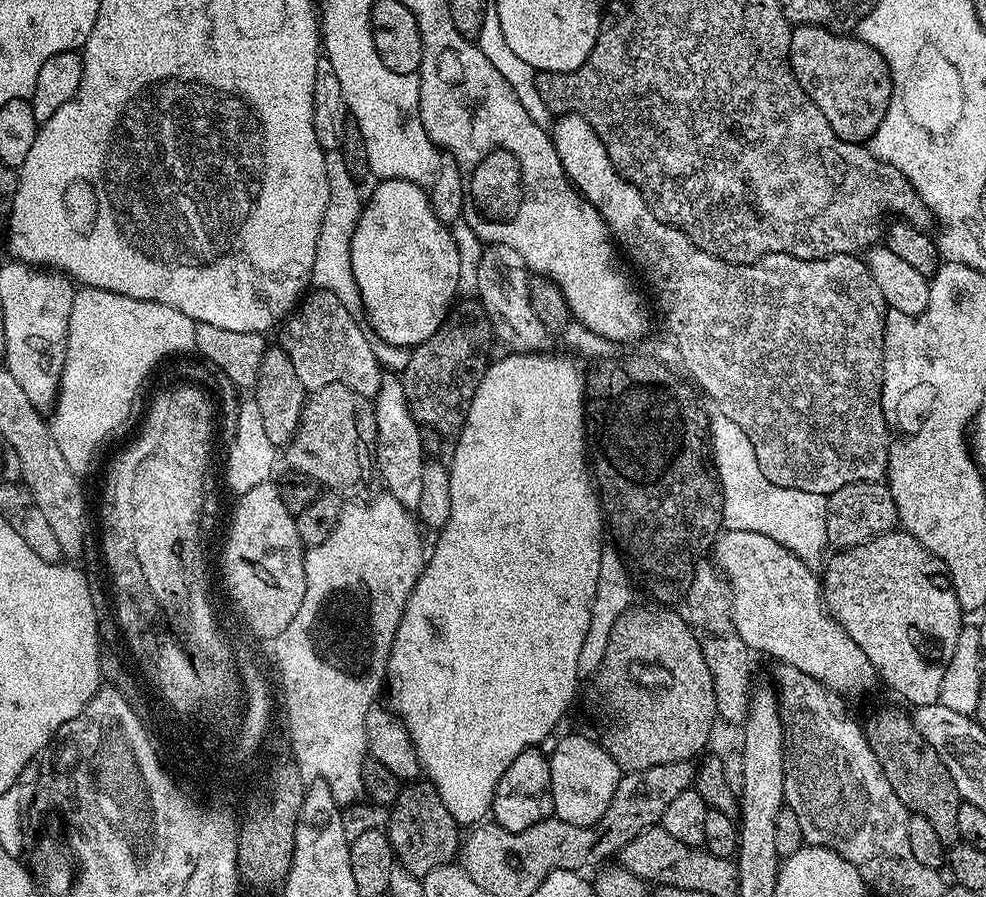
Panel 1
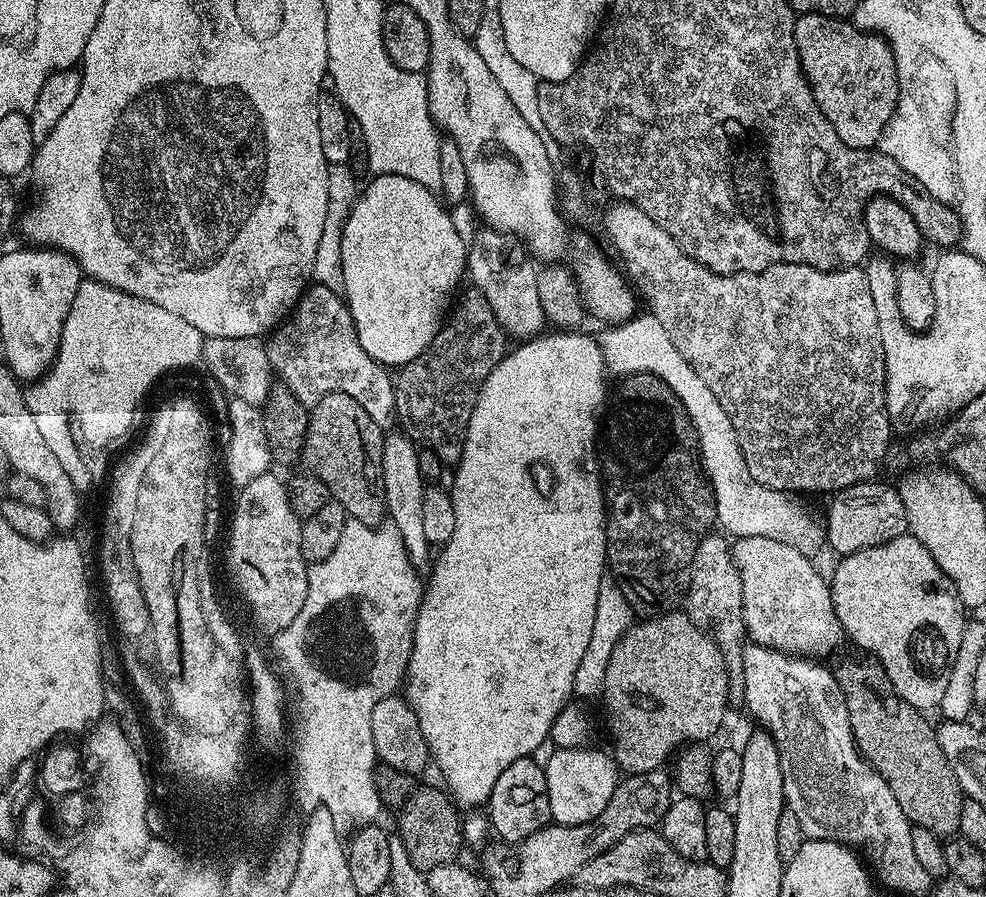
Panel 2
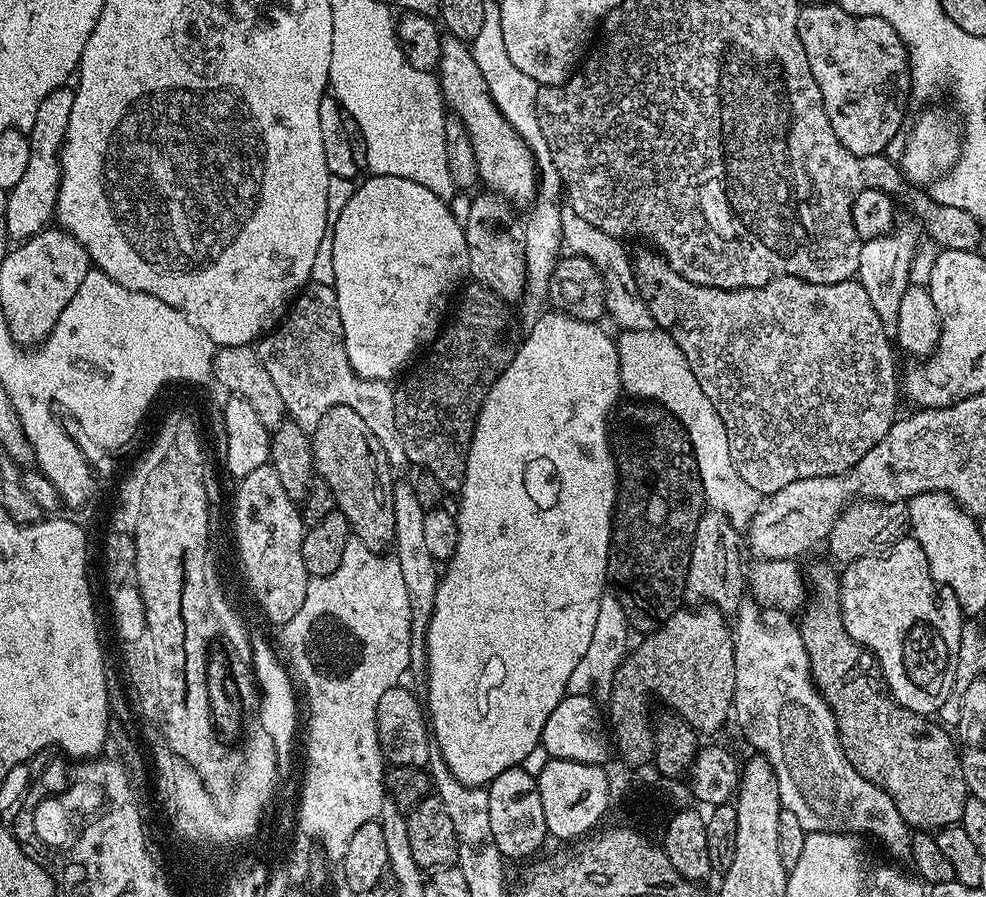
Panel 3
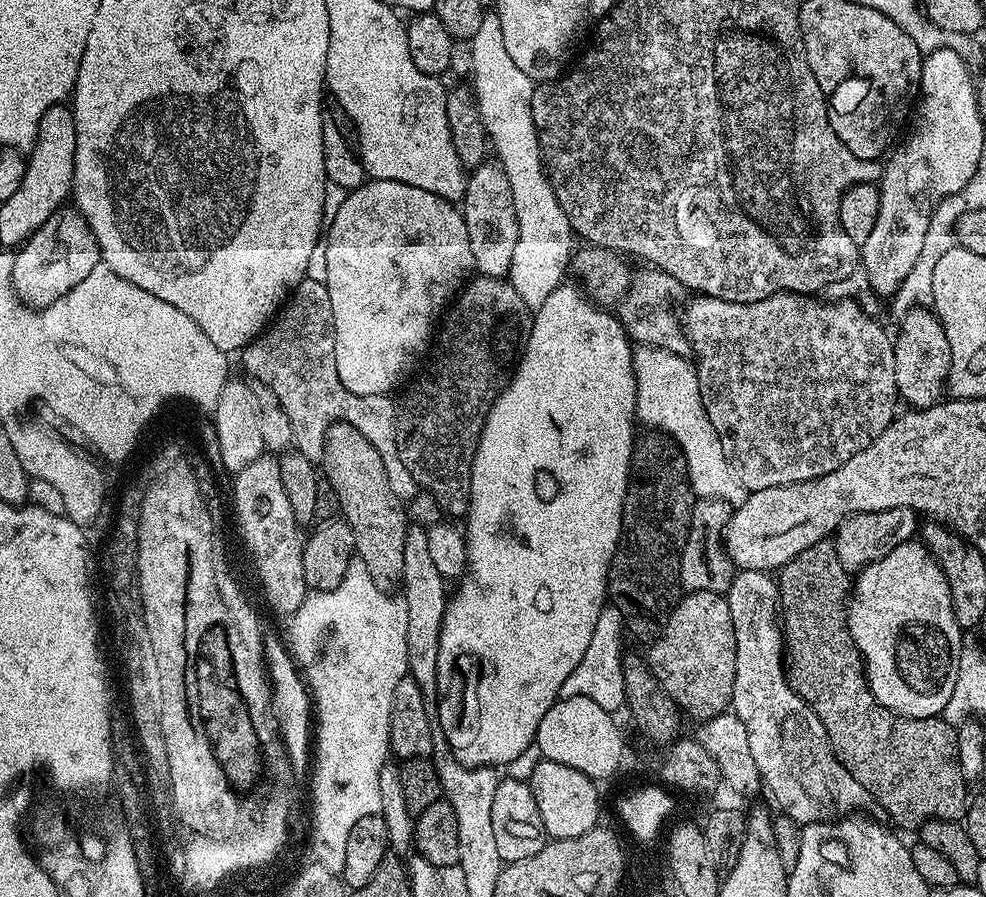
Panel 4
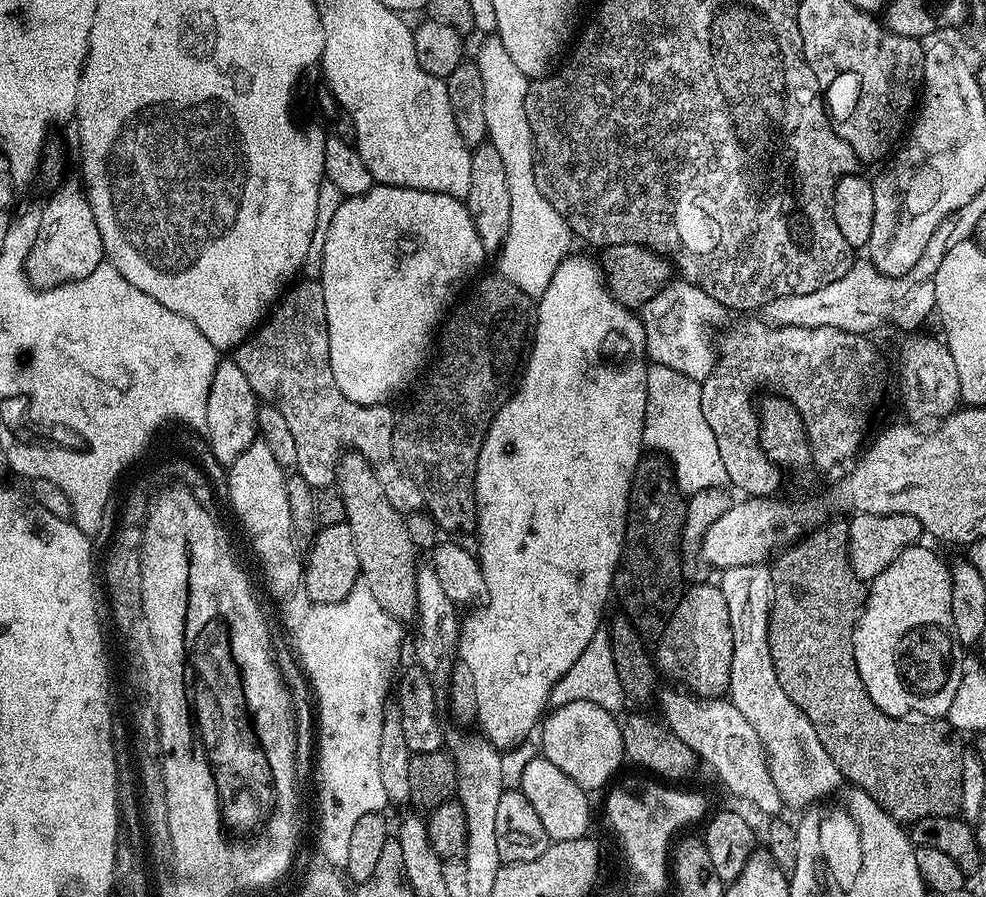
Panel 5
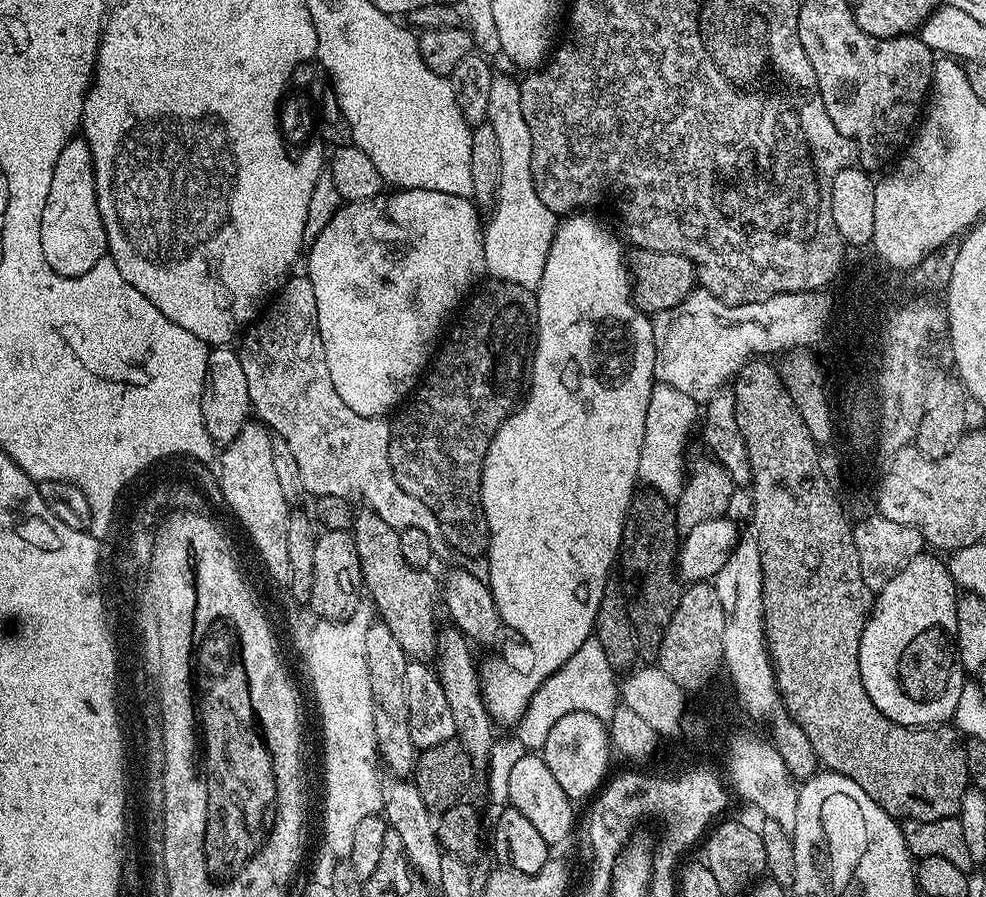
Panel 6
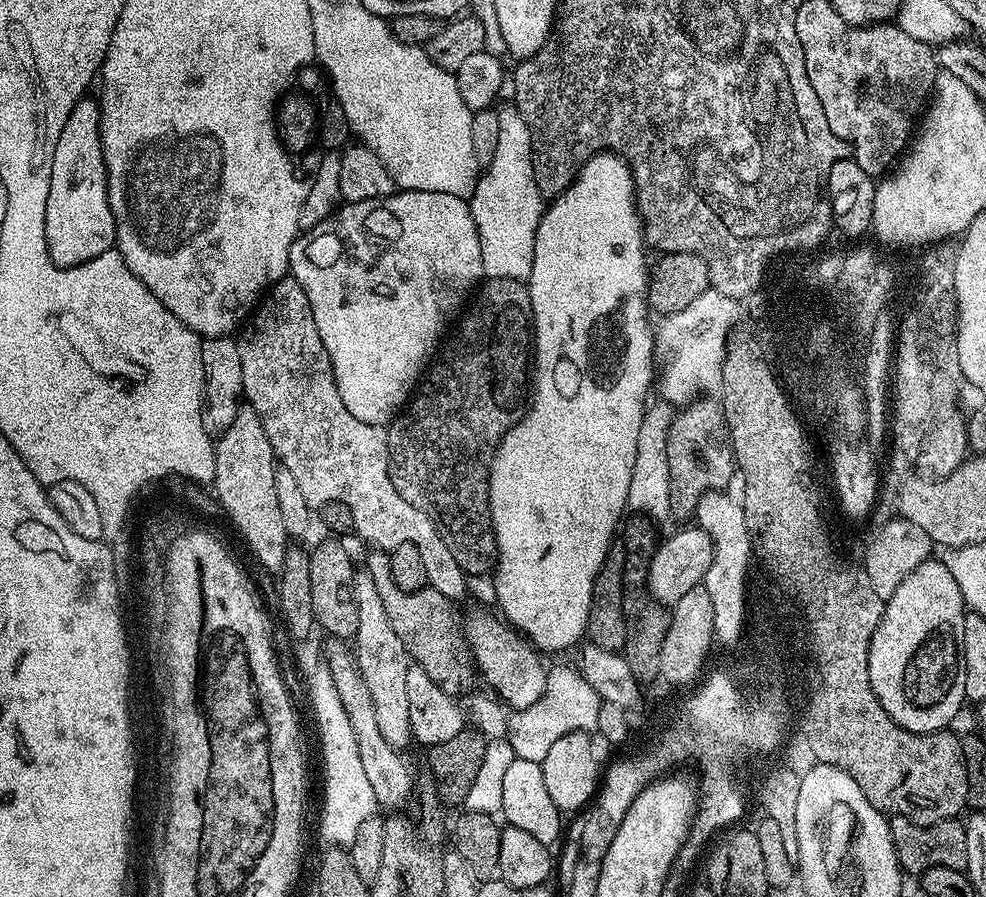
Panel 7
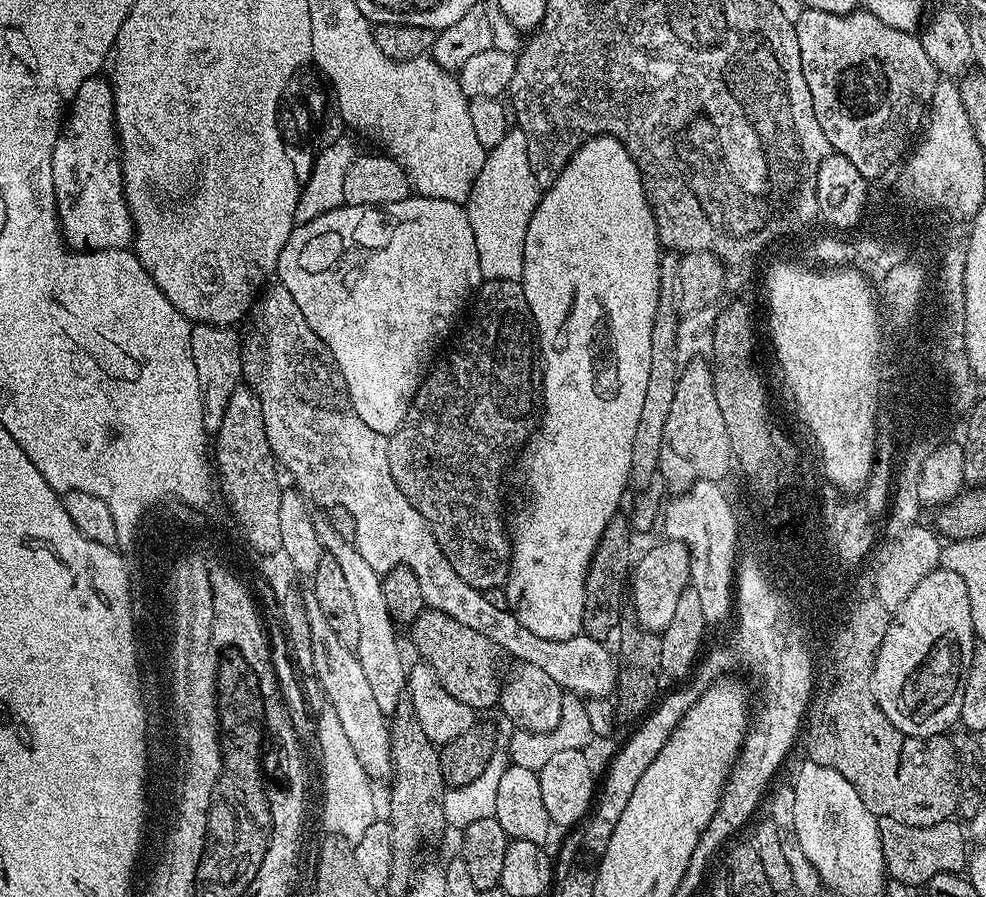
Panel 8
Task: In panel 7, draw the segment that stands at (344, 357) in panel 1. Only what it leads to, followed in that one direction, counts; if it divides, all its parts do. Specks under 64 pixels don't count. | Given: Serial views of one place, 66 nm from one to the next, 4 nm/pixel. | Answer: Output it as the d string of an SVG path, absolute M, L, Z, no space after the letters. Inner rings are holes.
M283 276L269 287L262 303L243 325L236 349L242 358L243 399L258 414L258 418L262 418L266 438L270 438L277 461L294 474L306 502L310 506L346 502L346 506L350 506L350 514L354 514L355 535L373 544L373 549L393 550L403 543L413 543L422 554L425 581L447 600L459 601L459 596L468 592L466 573L460 569L458 562L454 562L454 554L446 550L446 542L442 542L431 518L422 514L422 510L410 506L410 502L394 490L394 482L388 473L387 431L378 424L358 422L358 418L346 410L346 402L342 402L342 394L338 394L330 354L318 334L318 326L314 326L312 307L306 292L293 276Z

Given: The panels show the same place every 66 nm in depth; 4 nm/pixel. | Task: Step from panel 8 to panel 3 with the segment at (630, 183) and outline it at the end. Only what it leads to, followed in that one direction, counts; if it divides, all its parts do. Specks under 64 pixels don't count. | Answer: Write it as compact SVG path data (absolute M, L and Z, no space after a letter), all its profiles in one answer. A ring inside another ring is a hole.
M548 310L543 314L537 315L536 320L532 324L532 329L527 329L526 335L520 341L520 347L517 348L514 358L510 362L510 366L506 366L506 370L502 373L496 381L492 384L491 390L486 394L482 410L476 419L476 429L474 430L474 438L470 442L470 454L466 462L466 474L464 481L458 493L460 499L460 509L455 509L454 515L456 518L456 525L458 526L458 546L454 550L454 554L446 561L446 567L443 569L440 585L438 586L438 594L434 594L434 614L428 623L428 633L424 636L424 648L428 651L428 683L426 685L426 693L428 692L428 700L426 696L426 715L430 721L430 732L434 737L435 747L442 750L442 758L446 762L446 766L450 766L450 770L454 774L454 778L458 778L464 784L469 784L472 788L487 786L492 783L494 778L498 778L498 774L502 774L502 770L510 770L511 768L523 765L526 754L530 754L530 750L534 750L534 746L541 744L541 736L543 734L543 727L546 725L546 720L553 713L554 708L562 702L564 696L568 695L567 682L570 679L570 674L573 673L574 668L582 659L582 654L589 649L590 640L593 637L594 626L597 624L599 602L601 602L606 587L609 583L608 579L608 551L612 549L612 521L616 510L616 494L618 491L618 477L616 474L616 458L614 455L614 444L610 439L610 424L608 428L608 415L612 412L612 407L616 404L616 399L622 396L622 385L620 382L620 363L618 362L618 350L616 349L616 342L613 333L608 333L606 329L599 328L599 323L590 320L579 320L573 316L568 316L566 313L559 310Z

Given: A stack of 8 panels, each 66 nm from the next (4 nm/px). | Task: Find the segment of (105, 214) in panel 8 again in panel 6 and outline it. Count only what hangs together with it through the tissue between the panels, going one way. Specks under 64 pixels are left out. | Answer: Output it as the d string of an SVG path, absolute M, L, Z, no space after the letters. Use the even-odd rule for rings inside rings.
M73 138L54 162L54 178L50 178L50 194L42 206L42 254L60 276L81 276L108 255L106 226L98 210L98 194L90 146L83 138Z

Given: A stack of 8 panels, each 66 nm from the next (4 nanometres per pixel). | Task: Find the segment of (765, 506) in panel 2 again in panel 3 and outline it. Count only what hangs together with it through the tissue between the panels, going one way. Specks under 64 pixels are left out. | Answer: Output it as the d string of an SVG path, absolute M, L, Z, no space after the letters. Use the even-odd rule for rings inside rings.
M656 326L624 330L619 334L621 336L617 335L615 342L623 391L642 400L657 400L660 403L657 405L683 426L696 459L707 507L713 512L720 512L737 530L747 529L762 503L761 493L756 492L754 486L746 486L732 464L726 426L718 410L714 410L714 402L706 398L698 378L694 378L694 370L690 370L686 354L678 350L674 338Z

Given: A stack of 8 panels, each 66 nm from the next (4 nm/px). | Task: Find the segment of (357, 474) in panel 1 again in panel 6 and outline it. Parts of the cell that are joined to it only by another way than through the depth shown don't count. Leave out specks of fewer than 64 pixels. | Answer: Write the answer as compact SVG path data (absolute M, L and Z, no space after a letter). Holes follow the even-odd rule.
M371 510L357 511L354 516L354 535L356 538L356 549L360 559L360 578L363 587L372 595L371 607L378 613L379 619L394 634L395 641L402 648L408 658L413 660L427 661L436 654L436 608L438 612L438 601L442 596L442 588L431 576L431 571L415 568L408 557L402 554L402 542L397 529L391 528L382 518L378 518Z

